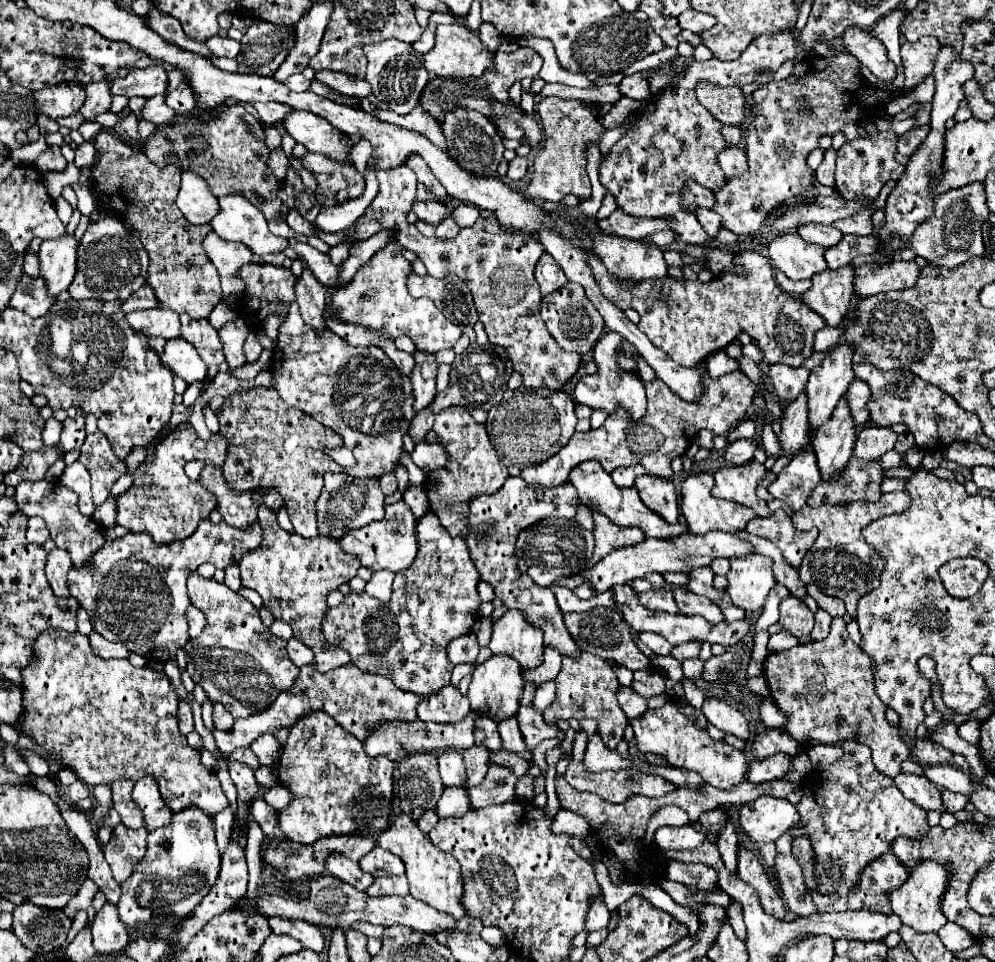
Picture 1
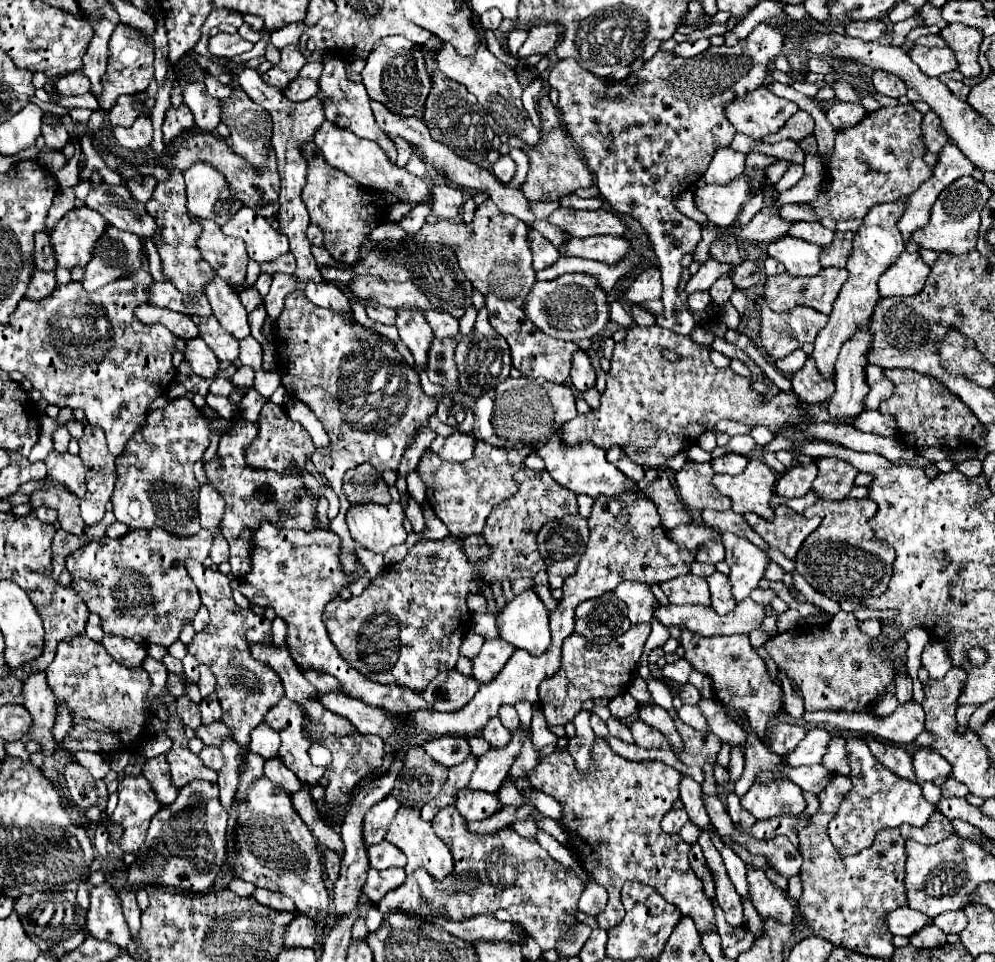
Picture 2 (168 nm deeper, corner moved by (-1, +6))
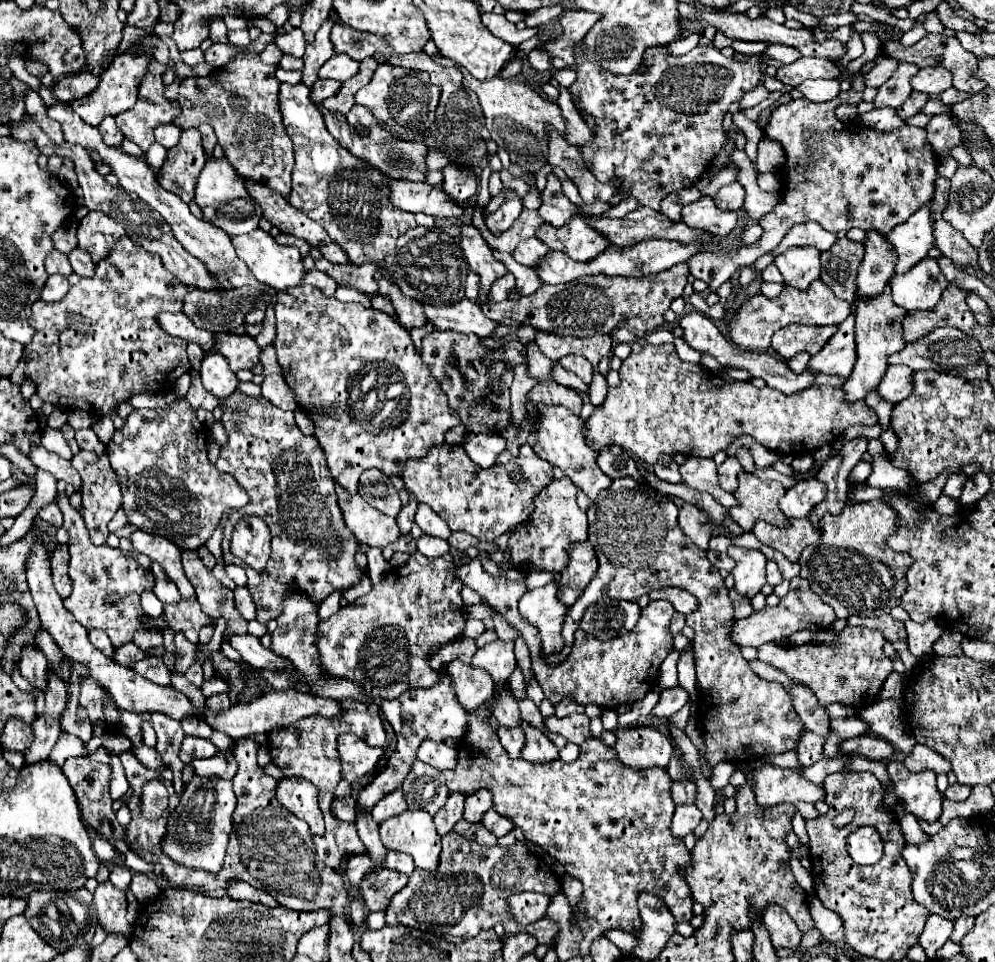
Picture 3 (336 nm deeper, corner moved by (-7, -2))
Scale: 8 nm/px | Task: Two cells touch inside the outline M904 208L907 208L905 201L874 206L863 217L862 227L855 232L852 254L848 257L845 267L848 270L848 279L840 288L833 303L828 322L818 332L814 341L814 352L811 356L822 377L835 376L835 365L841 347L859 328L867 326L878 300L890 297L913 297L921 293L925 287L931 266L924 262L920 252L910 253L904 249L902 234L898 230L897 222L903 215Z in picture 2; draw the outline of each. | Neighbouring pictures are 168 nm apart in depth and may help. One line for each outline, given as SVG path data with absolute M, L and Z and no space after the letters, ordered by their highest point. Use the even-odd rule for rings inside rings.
M905 201L874 206L863 217L862 227L855 232L852 254L848 257L845 267L848 270L848 279L840 288L837 299L833 303L828 322L818 332L814 341L814 352L811 356L816 362L817 370L821 371L822 377L831 378L831 376L835 376L835 365L841 347L848 342L852 335L855 335L859 328L867 326L878 300L881 299L878 289L880 277L905 251L902 234L900 234L897 225L898 219L903 215L904 208L907 208L907 202Z
M903 251L895 263L879 279L881 298L913 297L922 292L931 266L920 256L920 252Z

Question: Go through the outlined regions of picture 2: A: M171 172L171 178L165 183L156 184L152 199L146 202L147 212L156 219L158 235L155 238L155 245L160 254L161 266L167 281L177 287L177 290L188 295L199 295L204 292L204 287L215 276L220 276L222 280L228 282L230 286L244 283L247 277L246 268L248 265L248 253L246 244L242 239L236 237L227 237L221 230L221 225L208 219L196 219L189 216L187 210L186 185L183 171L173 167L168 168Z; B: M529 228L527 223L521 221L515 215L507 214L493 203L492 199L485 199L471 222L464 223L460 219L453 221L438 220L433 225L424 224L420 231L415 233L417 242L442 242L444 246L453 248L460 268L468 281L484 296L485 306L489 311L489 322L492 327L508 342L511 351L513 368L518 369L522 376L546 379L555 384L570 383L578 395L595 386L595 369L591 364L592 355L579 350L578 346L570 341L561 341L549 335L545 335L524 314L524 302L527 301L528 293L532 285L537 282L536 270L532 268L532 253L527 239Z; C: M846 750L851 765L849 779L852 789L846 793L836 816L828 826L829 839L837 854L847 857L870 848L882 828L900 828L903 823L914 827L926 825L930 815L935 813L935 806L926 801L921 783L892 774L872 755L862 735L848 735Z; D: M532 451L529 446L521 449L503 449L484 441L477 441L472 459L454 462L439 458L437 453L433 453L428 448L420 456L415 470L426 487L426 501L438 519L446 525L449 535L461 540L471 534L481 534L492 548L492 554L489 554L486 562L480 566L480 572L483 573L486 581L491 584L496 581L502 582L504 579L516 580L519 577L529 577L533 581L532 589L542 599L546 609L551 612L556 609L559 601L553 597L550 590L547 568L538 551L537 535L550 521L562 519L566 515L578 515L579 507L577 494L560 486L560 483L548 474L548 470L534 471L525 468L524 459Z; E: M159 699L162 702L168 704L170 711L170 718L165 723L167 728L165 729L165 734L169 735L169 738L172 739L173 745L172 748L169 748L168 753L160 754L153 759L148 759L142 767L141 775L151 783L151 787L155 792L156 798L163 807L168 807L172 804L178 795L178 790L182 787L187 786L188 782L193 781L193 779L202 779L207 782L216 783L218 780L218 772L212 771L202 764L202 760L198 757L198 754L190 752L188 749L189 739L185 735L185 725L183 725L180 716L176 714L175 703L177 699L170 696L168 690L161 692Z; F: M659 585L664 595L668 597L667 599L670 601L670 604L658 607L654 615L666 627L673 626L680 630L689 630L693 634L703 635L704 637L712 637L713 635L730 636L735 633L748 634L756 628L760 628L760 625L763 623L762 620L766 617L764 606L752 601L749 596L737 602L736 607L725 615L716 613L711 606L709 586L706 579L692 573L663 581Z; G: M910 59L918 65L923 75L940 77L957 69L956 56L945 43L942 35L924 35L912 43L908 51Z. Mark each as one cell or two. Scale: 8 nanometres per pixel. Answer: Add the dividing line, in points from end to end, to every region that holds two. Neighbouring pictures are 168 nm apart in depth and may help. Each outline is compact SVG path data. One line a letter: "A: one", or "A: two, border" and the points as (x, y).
A: two, border (196, 220), (201, 230), (195, 239), (195, 246), (217, 275)
B: two, border (578, 350), (571, 357), (570, 382)
C: one
D: two, border (524, 468), (520, 468), (513, 475), (517, 490), (491, 509), (481, 533)
E: two, border (165, 754), (164, 758), (168, 766), (171, 783), (177, 790)
F: two, border (670, 604), (680, 605), (689, 603), (710, 606)
G: two, border (914, 44), (931, 46), (948, 48)

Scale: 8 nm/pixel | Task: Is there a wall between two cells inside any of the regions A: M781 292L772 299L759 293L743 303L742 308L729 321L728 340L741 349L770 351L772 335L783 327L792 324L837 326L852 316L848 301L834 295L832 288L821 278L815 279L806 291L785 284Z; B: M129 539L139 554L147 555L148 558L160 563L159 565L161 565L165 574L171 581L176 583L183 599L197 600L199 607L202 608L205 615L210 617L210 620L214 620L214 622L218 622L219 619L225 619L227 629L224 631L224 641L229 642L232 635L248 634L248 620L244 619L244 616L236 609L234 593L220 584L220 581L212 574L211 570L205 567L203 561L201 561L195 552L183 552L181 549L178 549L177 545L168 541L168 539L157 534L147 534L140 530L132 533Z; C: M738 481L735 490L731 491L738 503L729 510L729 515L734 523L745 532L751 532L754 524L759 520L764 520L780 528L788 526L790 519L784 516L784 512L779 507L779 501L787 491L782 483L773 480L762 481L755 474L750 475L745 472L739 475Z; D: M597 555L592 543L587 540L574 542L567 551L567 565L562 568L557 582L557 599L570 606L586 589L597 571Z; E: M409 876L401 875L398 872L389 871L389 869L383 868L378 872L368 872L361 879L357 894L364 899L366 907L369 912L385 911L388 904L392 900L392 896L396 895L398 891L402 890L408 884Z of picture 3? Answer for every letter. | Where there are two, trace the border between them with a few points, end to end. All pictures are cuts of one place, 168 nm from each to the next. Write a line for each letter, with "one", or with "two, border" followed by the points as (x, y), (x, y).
A: one
B: two, border (183, 552), (180, 555), (182, 570), (193, 587), (197, 599)
C: one
D: one
E: one

